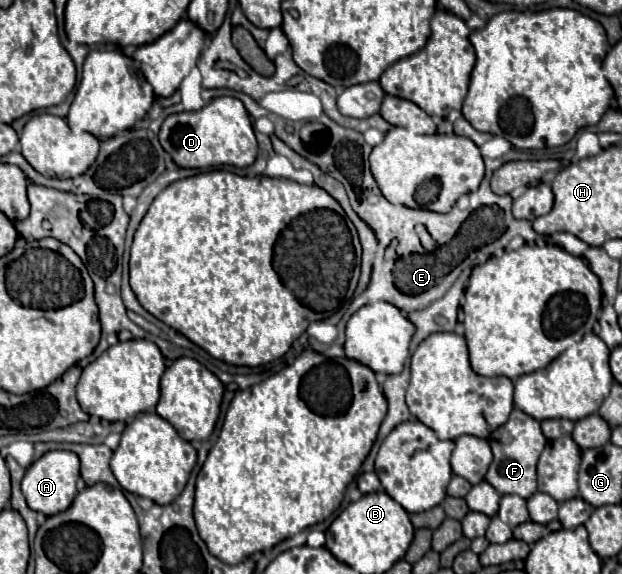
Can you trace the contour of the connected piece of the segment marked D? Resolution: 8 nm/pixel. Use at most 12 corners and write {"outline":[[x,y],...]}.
{"outline":[[220,96],[170,114],[160,144],[180,168],[250,166],[250,114]]}

